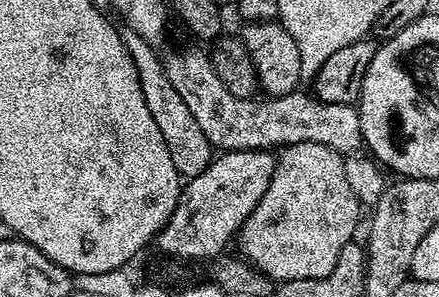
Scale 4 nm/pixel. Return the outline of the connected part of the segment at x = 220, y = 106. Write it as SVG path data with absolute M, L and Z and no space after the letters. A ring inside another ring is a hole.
M184 50L181 54L164 54L162 58L164 64L164 75L170 84L174 84L178 96L182 96L182 101L186 103L186 108L197 122L198 128L202 128L202 133L206 140L220 152L230 150L263 150L267 151L268 146L277 146L283 148L292 145L293 142L313 142L322 144L326 148L336 150L342 156L352 156L357 153L356 149L361 149L362 135L360 132L360 111L355 105L346 104L326 104L311 93L303 94L303 89L297 88L290 94L281 94L279 96L268 96L263 100L265 102L256 102L246 98L234 96L212 67L212 59L207 53L200 50Z

